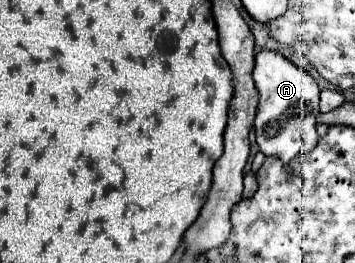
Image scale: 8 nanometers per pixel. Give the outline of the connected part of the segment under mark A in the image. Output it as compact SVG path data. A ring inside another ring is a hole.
M260 50L256 54L254 82L260 92L258 114L254 120L256 142L264 156L278 156L282 162L290 162L298 154L314 150L318 144L316 120L318 120L318 96L320 88L316 80L302 72L290 58L276 50Z

